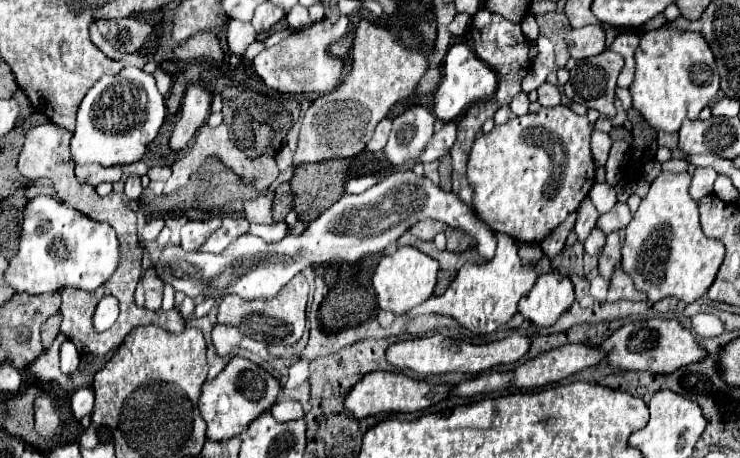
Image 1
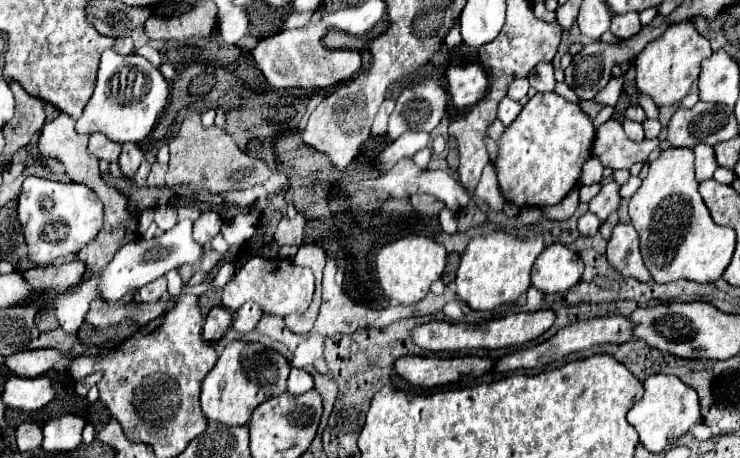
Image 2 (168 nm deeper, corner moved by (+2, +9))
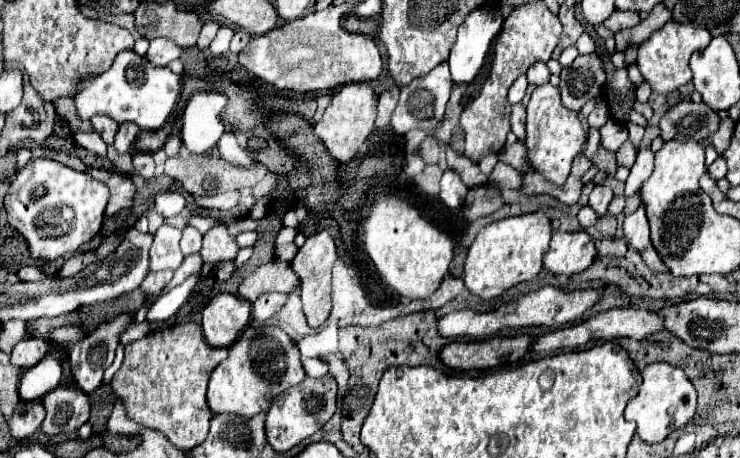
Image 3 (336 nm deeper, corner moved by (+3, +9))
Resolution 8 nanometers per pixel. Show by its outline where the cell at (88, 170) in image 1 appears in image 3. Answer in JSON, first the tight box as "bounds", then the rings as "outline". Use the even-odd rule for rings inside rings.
{"bounds":[92,114,118,144],"outline":[[[100,114],[100,116],[92,116],[92,128],[102,134],[106,144],[112,144],[114,142],[114,134],[118,132],[118,122],[112,120],[106,114]]]}

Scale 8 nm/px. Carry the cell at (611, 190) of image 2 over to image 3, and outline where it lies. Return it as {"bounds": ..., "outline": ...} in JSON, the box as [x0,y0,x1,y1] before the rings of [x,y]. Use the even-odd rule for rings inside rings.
{"bounds":[588,186,612,216],"outline":[[[594,186],[588,204],[596,210],[598,216],[604,216],[608,212],[610,200],[612,200],[612,190],[608,186]]]}

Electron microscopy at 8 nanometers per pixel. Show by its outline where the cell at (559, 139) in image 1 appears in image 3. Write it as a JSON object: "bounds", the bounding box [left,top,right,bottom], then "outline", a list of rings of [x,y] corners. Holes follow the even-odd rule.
{"bounds":[526,84,586,184],"outline":[[[542,84],[532,92],[530,104],[526,106],[526,140],[528,146],[528,160],[532,168],[540,174],[544,174],[552,184],[564,184],[574,156],[582,150],[582,144],[586,140],[586,132],[578,120],[578,112],[568,110],[560,100],[560,90],[552,84]]]}

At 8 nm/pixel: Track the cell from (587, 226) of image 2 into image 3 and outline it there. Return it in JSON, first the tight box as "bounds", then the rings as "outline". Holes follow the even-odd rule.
{"bounds":[578,206,598,228],"outline":[[[588,206],[580,208],[580,212],[578,212],[578,220],[580,220],[580,226],[582,226],[582,228],[592,226],[592,224],[596,222],[596,218],[598,218],[598,214],[596,214],[592,208],[588,208]]]}

